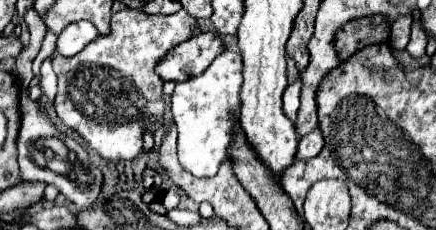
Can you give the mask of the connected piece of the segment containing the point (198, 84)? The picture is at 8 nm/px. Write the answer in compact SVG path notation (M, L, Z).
M225 51L219 57L215 57L215 61L197 77L191 77L183 83L177 83L171 101L173 101L173 119L175 119L175 127L179 133L179 163L193 173L195 177L211 177L219 171L221 163L229 157L229 149L235 143L233 139L233 129L239 125L239 117L241 117L241 85L243 85L243 59L241 53L237 51Z

